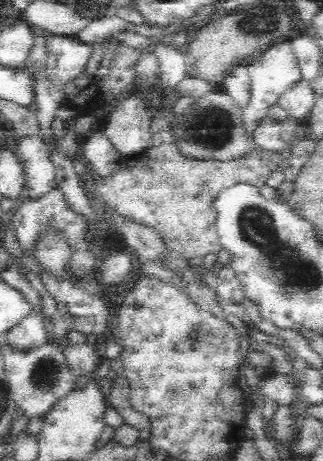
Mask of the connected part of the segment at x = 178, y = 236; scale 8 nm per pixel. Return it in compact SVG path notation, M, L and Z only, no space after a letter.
M167 138L160 146L152 146L140 156L125 158L113 176L97 180L95 194L103 202L104 208L125 216L130 221L148 224L156 227L158 233L170 248L179 252L185 258L203 258L210 252L217 253L221 247L213 222L217 217L216 211L211 207L211 202L224 188L233 185L252 184L261 187L266 184L272 171L278 170L280 162L286 160L291 154L291 147L280 153L268 153L256 148L251 154L230 161L202 160L185 156L180 151L180 144Z

